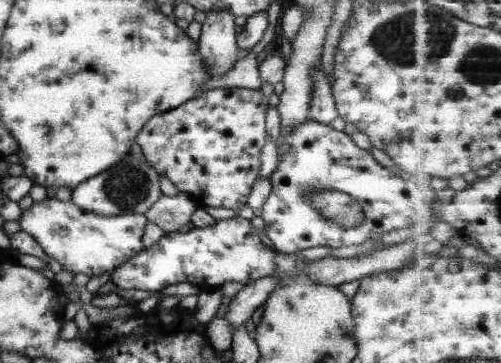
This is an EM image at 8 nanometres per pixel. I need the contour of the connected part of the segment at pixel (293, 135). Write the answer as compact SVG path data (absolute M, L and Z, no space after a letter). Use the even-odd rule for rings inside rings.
M312 120L296 123L277 144L277 165L269 176L270 192L261 206L261 218L268 240L272 242L274 251L282 254L296 253L303 248L312 246L352 246L361 244L365 240L374 240L385 232L395 230L399 235L410 232L436 234L441 221L435 216L434 204L439 200L437 190L428 180L414 180L407 178L397 171L386 170L377 163L370 152L356 147L342 131L336 131L329 125L320 124ZM317 190L337 190L354 197L363 212L363 221L356 227L340 229L328 222L312 205L307 198Z

